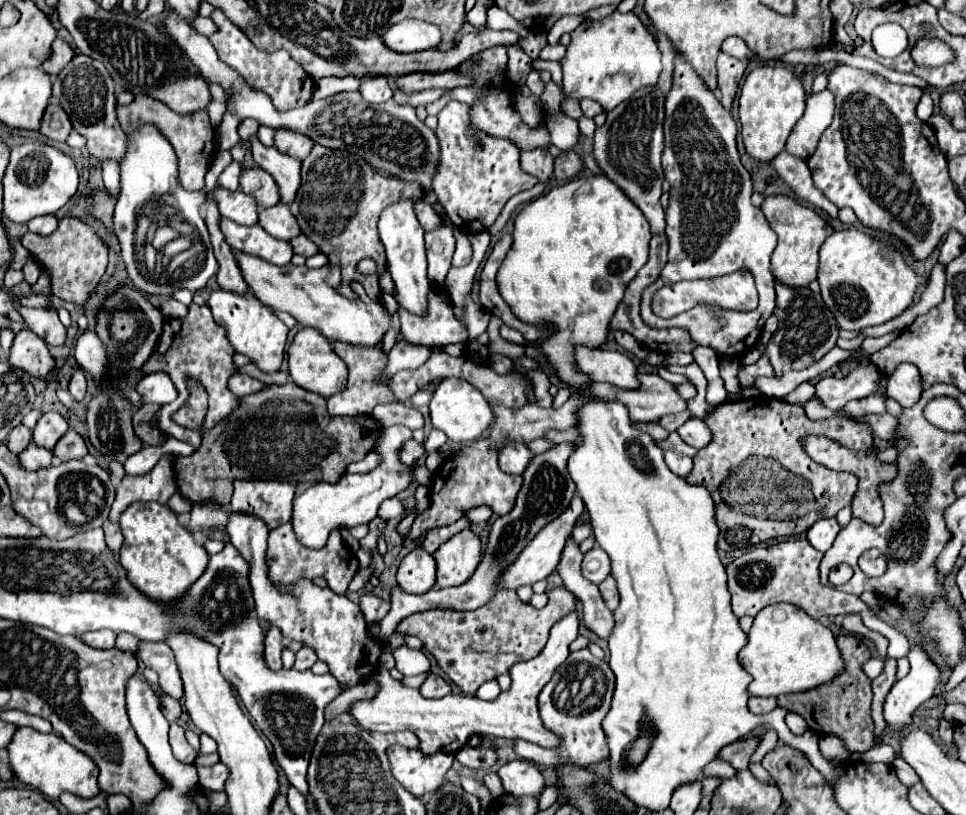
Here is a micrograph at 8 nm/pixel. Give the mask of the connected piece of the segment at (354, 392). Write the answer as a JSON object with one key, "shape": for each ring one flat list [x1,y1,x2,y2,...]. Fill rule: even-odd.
{"shape":[[333,341,333,349,349,367,349,383,347,383,347,389,343,393,327,399,327,411,331,415,349,415,349,417,357,417,359,413,371,415,375,405,385,405,385,403,395,403,397,401,391,393,389,379,381,381,381,373,387,365,387,355,383,353,383,343,381,341,379,341,379,345,371,345,371,347,367,347,367,345,347,345,345,341]]}

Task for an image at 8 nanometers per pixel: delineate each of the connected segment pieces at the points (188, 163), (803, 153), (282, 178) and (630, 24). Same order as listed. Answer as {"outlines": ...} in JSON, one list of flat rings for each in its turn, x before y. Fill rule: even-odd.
{"outlines":[[[137,93,135,99,129,105,117,105,117,119,121,129,131,135,135,133,135,129,143,127,143,125,155,125,165,137,167,141,173,145,177,159,179,159,179,183,183,185,183,189,188,191,198,191,205,185,205,173,209,171,211,159,217,151,217,141,215,141,215,129,209,121,207,111,199,113,175,113,173,109,169,109,167,105,163,105,163,101,155,101,153,97,147,97,143,93]],[[829,89,807,97,805,115,801,117,799,125,795,125,795,131,791,133,785,151,795,157,807,159,815,151,815,145,817,145,821,133,831,123,833,109,835,109,835,101,833,101]],[[251,137,251,151,255,163,265,169,279,187,281,203,291,203,295,199,295,193,299,189,299,169,301,161,293,159,289,155,279,153,275,147,261,145,255,137]],[[613,11,599,21,585,21,571,33,567,55,559,61,563,67,565,95,573,99,591,97,607,111,631,97,637,89,657,85,661,75,661,51,655,37,635,13]]]}

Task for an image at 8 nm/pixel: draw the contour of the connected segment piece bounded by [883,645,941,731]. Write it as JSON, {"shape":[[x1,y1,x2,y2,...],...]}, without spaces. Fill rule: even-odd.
{"shape":[[913,645,907,659,911,663,909,673,893,685,883,705,885,721,891,731,909,725,913,711,941,687,941,669,921,645]]}

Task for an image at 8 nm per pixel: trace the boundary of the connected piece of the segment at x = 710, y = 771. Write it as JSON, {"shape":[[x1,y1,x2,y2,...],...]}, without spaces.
{"shape":[[715,758,703,769,704,777,718,777,721,779,731,778,736,770,726,761]]}

